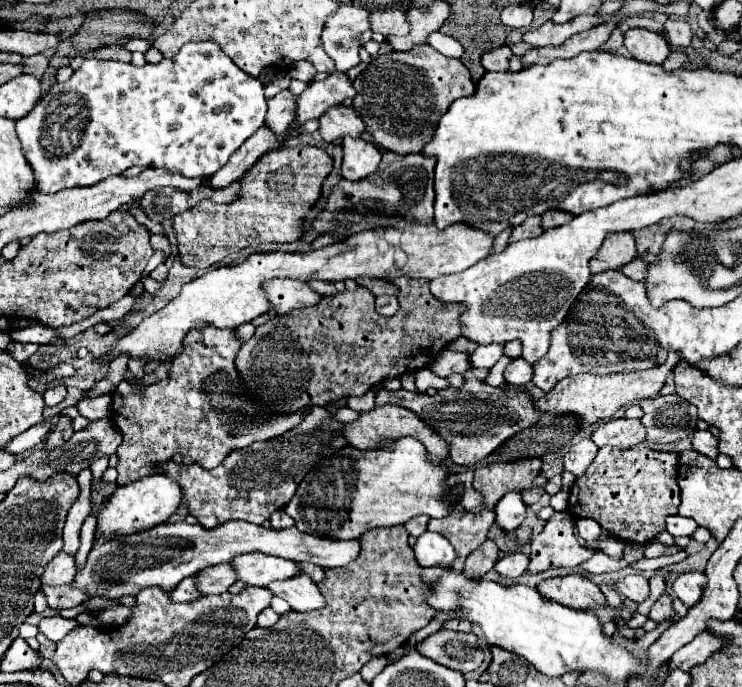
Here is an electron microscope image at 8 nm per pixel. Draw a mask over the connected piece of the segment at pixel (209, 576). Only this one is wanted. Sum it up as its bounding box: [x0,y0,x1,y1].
[196,564,238,596]

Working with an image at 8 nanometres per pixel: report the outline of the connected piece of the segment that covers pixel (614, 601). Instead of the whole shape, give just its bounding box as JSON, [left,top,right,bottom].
[600,585,624,608]

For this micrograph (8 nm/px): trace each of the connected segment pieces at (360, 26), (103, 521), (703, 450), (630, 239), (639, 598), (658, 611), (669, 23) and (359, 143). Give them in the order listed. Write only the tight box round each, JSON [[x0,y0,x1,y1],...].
[[322,6,368,72],[98,474,182,534],[692,430,718,460],[590,232,638,274],[616,574,650,602],[650,590,676,624],[662,20,692,48],[342,136,380,182]]

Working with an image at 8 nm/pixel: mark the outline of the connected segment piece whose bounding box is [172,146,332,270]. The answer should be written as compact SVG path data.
M316 146L280 148L266 152L242 182L242 196L232 204L202 200L192 210L176 216L180 260L188 268L208 270L232 252L256 248L264 242L296 242L302 236L302 222L322 194L322 184L332 172L332 158Z

